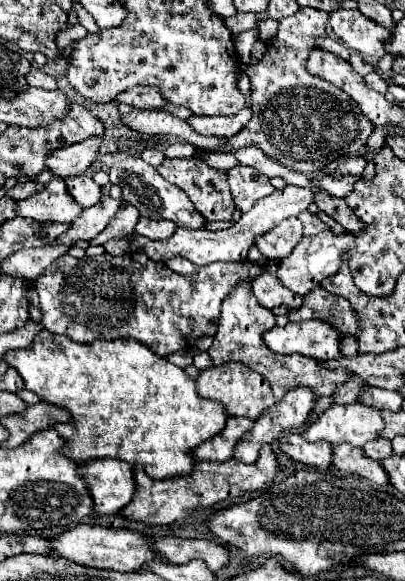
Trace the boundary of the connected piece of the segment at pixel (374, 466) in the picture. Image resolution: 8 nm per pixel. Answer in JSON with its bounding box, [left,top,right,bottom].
[332,443,388,485]

